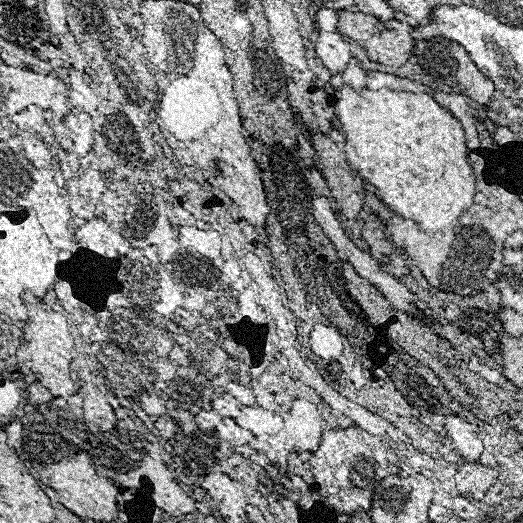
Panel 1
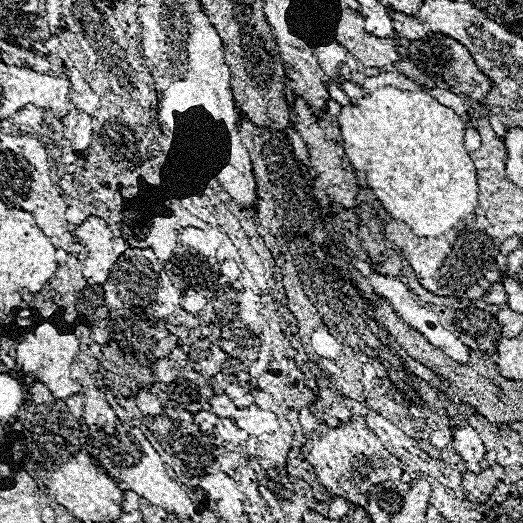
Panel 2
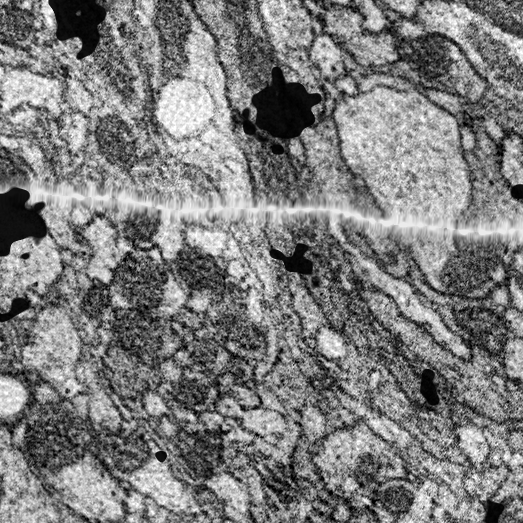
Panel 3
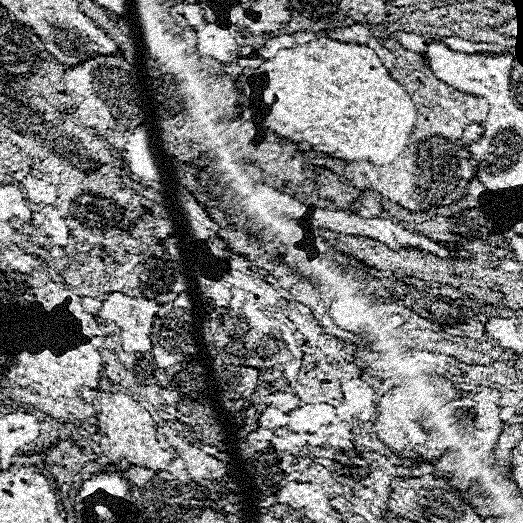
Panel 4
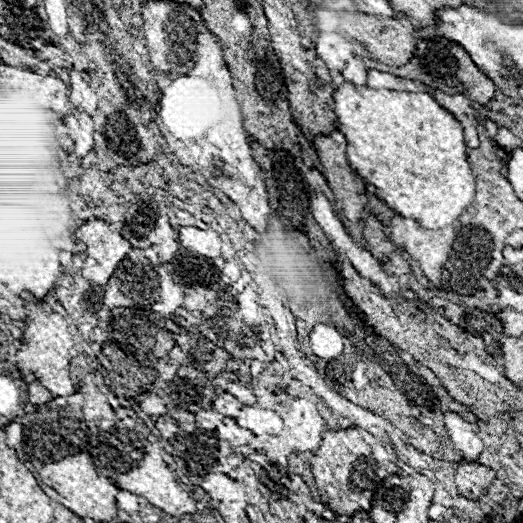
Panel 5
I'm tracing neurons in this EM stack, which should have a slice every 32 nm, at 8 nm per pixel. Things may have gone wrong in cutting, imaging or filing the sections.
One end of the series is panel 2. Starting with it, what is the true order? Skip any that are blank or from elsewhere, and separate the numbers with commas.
2, 3, 4, 1, 5

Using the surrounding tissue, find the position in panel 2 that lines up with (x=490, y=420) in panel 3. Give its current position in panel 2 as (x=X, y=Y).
(x=485, y=420)

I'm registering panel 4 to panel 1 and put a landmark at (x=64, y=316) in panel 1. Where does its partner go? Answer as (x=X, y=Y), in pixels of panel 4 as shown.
(x=128, y=395)

